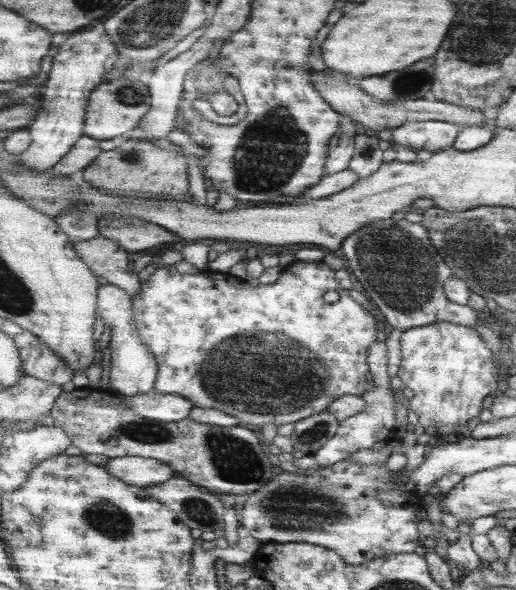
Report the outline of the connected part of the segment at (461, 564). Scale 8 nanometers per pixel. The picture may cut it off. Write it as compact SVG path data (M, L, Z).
M487 515L487 517L477 517L471 521L471 531L469 535L459 535L455 543L449 543L447 551L445 551L445 559L453 561L463 573L475 571L481 565L481 557L473 551L471 547L471 537L473 535L487 535L489 529L493 529L497 523L495 517Z

